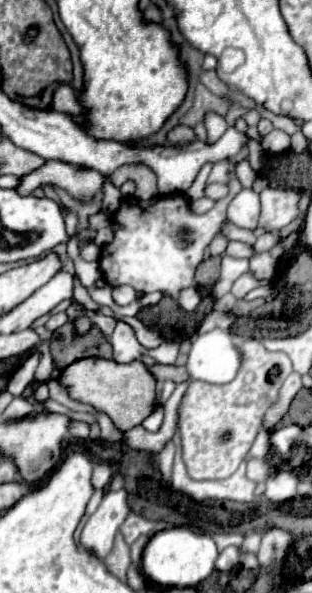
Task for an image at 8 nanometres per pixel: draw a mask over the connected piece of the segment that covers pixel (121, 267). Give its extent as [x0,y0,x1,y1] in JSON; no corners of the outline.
[99,179,241,297]

